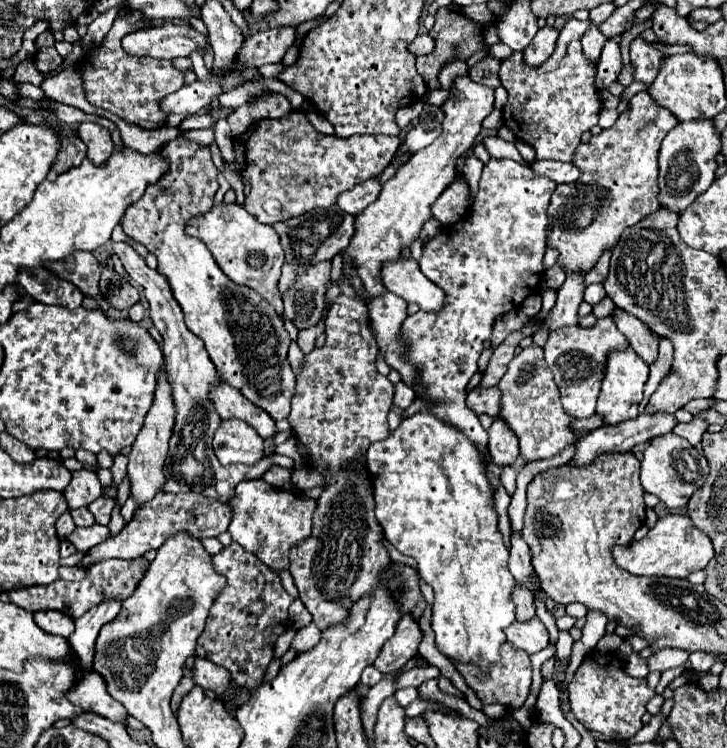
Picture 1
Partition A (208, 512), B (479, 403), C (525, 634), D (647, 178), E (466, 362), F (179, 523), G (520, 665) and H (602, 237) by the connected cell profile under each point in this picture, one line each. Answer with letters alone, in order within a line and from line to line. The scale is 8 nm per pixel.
A F
B
C
D H
E
G

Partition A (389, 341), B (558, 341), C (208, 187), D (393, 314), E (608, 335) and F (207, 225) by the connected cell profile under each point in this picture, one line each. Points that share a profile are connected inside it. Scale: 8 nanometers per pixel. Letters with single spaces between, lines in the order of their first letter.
A D
B E
C
F

